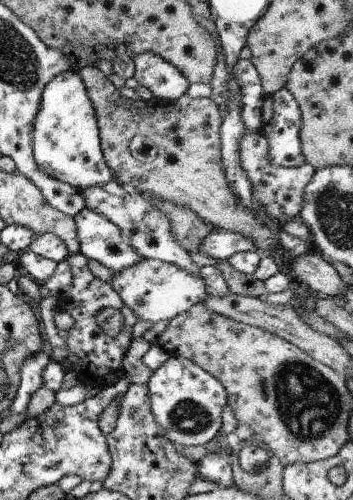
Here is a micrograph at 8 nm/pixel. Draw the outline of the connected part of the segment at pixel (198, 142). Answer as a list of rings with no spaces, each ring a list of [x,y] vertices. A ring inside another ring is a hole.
[[[85,65],[85,67],[79,69],[77,75],[83,82],[87,97],[95,111],[103,159],[118,184],[130,190],[135,190],[138,194],[147,195],[151,193],[151,195],[155,195],[163,201],[171,201],[173,205],[187,207],[201,221],[205,221],[213,229],[233,231],[233,233],[239,233],[239,235],[247,237],[259,253],[271,254],[280,265],[283,253],[277,245],[279,241],[274,226],[268,224],[260,213],[249,213],[247,209],[241,209],[239,203],[235,201],[235,195],[231,193],[231,189],[227,185],[227,179],[223,177],[218,132],[222,119],[217,104],[213,103],[210,97],[188,98],[186,94],[183,94],[173,101],[153,97],[150,100],[135,100],[122,96],[119,90],[111,84],[111,81],[107,80],[107,76],[95,66]],[[133,137],[149,137],[157,143],[157,153],[155,153],[153,161],[139,161],[131,155],[129,142]]]

